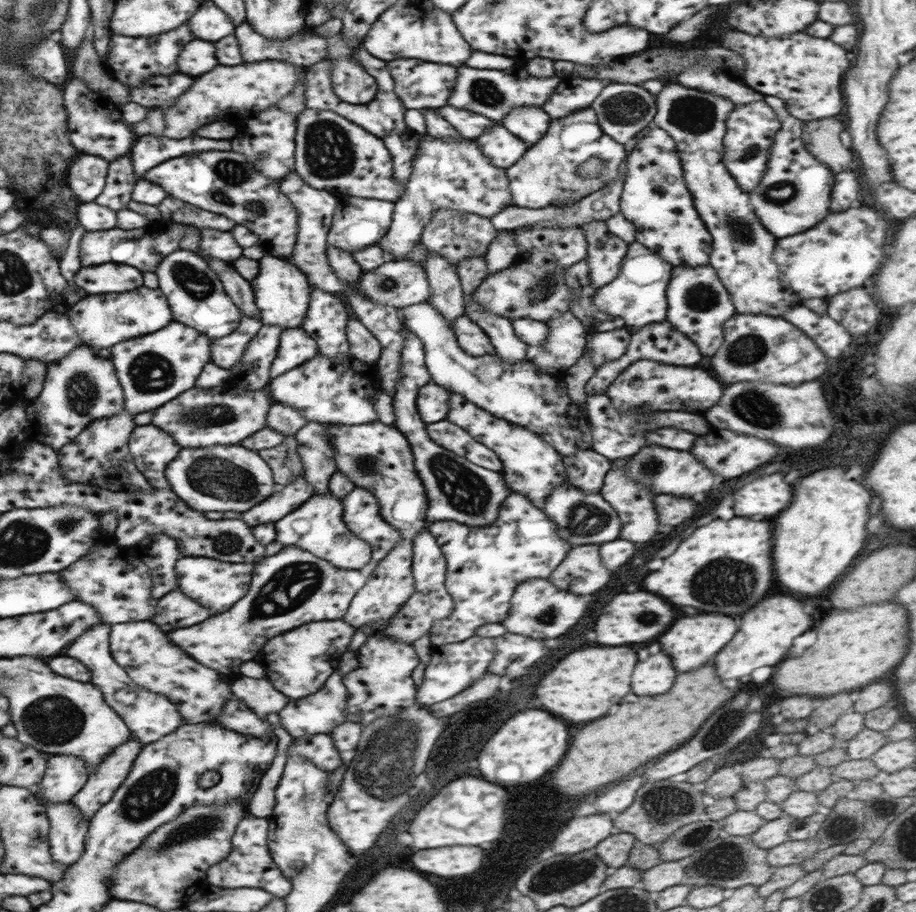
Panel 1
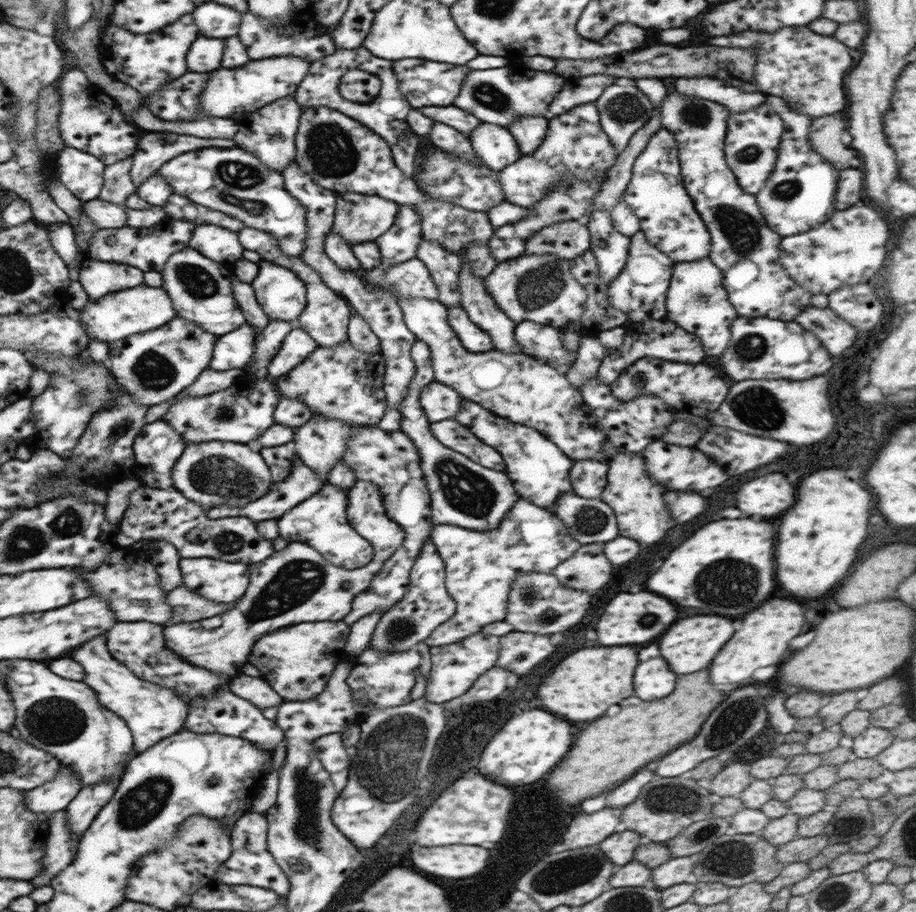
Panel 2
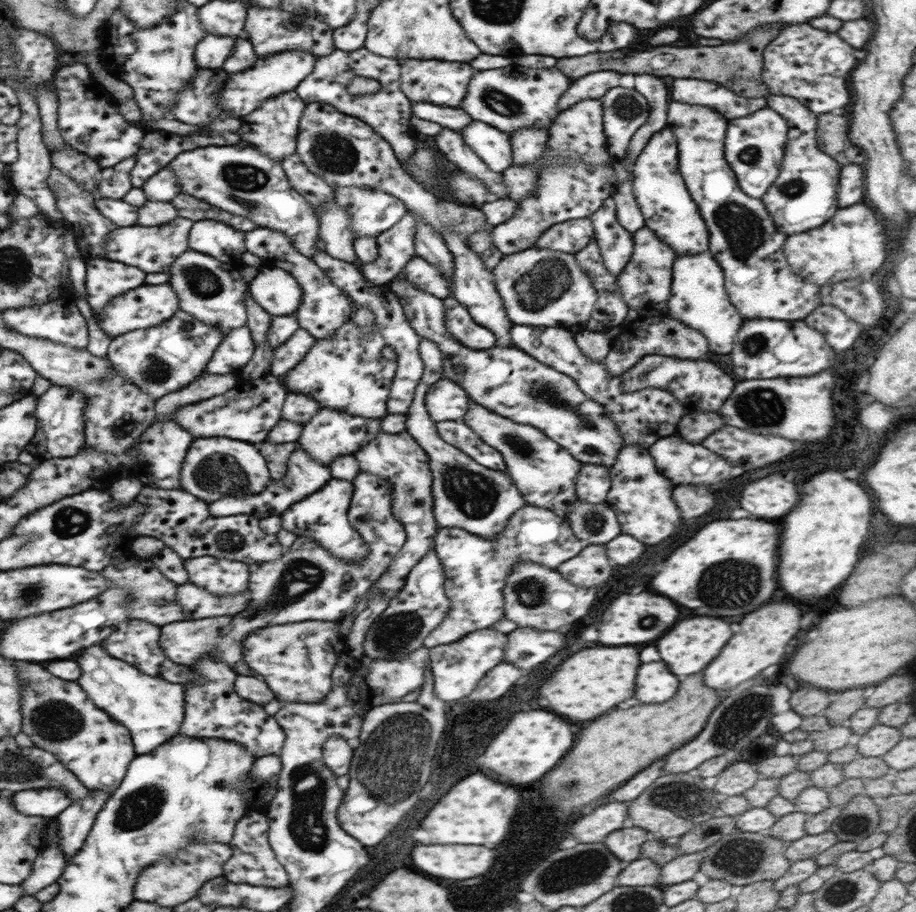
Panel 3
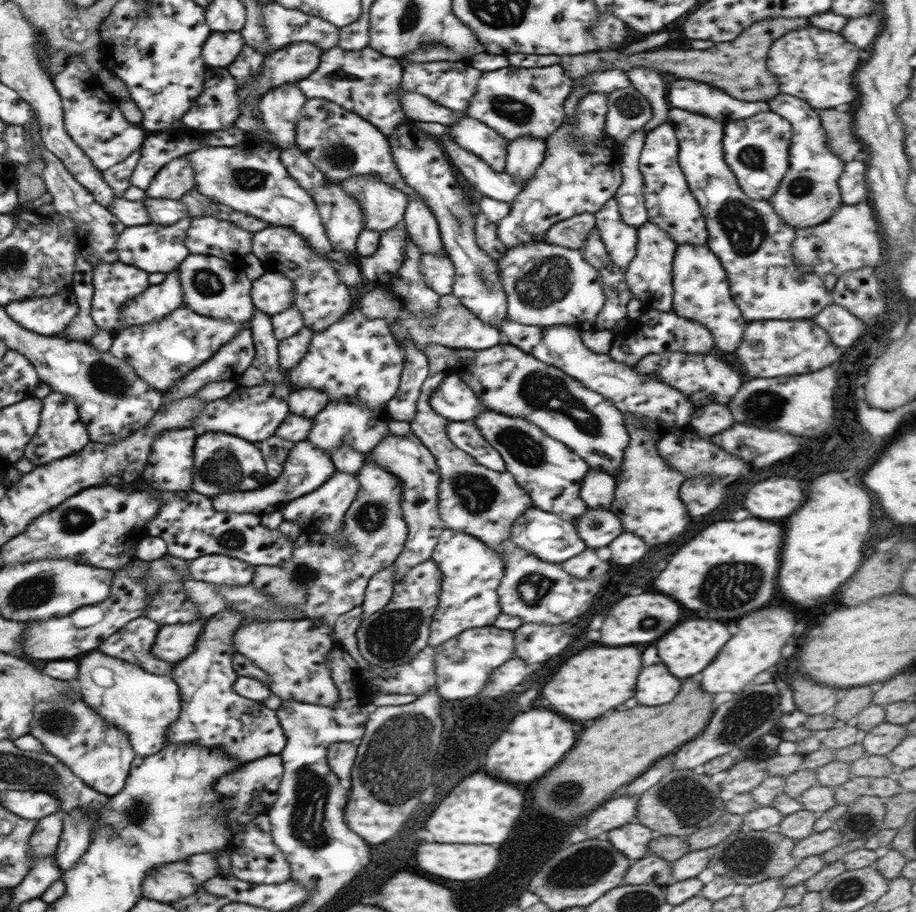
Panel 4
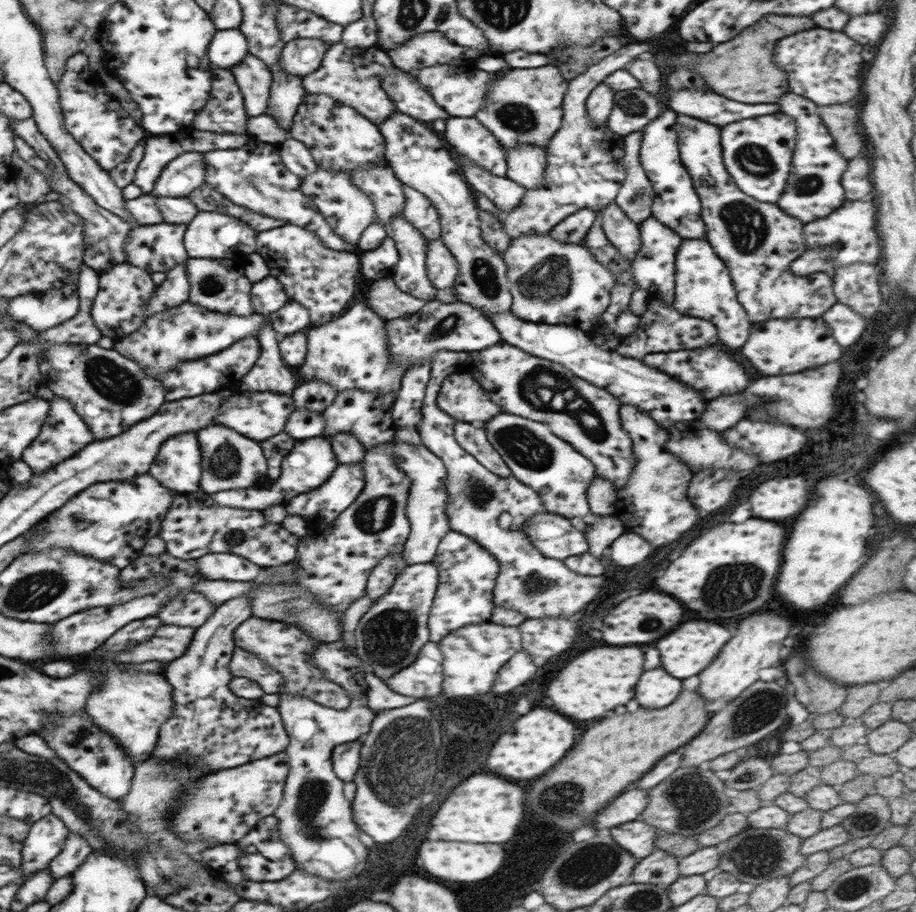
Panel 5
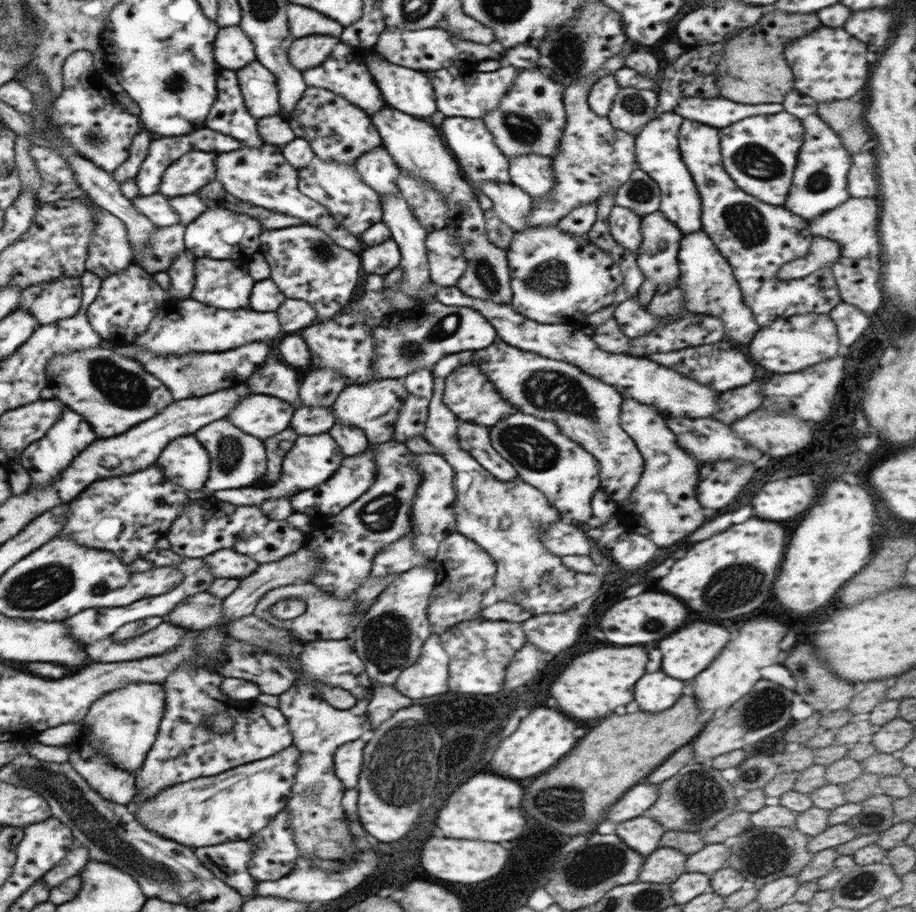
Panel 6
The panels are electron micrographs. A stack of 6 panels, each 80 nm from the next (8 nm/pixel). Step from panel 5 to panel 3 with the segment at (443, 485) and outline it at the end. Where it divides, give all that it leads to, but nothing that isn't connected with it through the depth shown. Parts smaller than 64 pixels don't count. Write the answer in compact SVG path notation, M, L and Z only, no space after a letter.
M407 431L400 434L382 433L376 434L371 438L370 442L359 446L358 450L353 452L353 457L358 463L359 472L367 472L368 474L375 474L380 478L385 478L392 486L392 514L395 515L396 520L399 520L405 528L406 542L403 548L399 550L398 554L392 558L388 568L384 574L380 575L375 581L375 587L383 592L386 598L394 598L396 594L402 590L405 585L405 578L408 573L416 566L416 563L430 550L434 549L434 537L440 528L436 522L433 513L434 497L432 497L432 473L429 469L429 458L426 451L416 442Z

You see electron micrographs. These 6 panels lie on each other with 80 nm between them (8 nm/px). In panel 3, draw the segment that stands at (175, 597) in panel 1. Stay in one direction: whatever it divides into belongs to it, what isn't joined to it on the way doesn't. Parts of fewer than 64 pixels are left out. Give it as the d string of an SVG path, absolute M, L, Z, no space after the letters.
M184 584L184 586L178 586L176 600L180 602L186 620L198 620L198 618L239 613L249 602L246 592L239 592L236 596L216 598L208 594L204 588L198 588L194 584Z

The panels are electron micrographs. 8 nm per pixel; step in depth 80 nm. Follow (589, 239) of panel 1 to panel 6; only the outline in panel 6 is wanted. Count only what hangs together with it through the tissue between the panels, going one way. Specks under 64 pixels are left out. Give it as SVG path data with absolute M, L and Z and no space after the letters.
M614 205L608 219L612 238L630 252L638 252L643 236L641 218L629 208Z

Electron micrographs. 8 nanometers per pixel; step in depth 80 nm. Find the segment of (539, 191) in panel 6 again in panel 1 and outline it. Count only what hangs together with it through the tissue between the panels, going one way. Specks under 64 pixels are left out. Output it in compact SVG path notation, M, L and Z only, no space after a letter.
M527 106L512 109L501 120L500 124L504 125L530 148L546 134L551 121L552 119L542 107Z

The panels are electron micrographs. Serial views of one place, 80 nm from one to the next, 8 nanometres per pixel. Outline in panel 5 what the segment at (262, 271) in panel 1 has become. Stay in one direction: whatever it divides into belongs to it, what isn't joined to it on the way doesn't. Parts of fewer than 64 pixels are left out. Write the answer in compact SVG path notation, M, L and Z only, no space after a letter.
M272 275L253 283L251 286L251 303L258 314L270 314L280 310L289 301L289 296L281 282Z

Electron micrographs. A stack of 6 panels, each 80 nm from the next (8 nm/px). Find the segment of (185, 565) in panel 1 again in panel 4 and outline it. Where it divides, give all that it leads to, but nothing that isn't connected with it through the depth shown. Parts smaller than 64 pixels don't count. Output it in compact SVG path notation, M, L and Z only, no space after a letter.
M208 554L189 561L190 576L210 584L244 586L254 576L254 565L238 558L220 554Z

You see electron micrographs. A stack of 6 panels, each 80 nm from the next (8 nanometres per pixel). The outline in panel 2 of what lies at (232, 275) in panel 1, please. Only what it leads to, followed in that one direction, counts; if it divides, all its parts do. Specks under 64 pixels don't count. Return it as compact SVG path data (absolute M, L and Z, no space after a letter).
M234 276L231 280L231 287L235 301L244 313L245 320L255 326L256 336L259 336L261 330L270 320L265 315L263 308L258 304L252 285L242 282L238 277Z

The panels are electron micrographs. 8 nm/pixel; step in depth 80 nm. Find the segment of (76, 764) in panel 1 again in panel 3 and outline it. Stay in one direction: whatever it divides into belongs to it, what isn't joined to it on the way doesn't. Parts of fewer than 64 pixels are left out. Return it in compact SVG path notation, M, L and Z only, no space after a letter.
M58 787L12 793L13 804L26 816L57 817L70 803L69 794Z

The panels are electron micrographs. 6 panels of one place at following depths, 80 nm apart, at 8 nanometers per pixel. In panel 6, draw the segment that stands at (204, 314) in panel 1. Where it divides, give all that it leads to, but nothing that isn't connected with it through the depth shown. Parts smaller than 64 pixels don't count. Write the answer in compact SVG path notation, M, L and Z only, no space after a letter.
M196 258L193 266L195 284L190 299L222 310L248 310L254 279L249 275L246 260L214 260L213 258Z

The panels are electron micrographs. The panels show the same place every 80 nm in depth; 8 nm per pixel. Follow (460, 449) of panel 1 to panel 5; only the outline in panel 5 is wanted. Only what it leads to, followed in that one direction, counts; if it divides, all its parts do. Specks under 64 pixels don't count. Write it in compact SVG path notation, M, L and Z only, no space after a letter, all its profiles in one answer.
M457 421L454 426L456 442L471 454L484 468L491 470L501 477L511 475L511 470L506 466L504 459L488 442L487 434L481 425Z

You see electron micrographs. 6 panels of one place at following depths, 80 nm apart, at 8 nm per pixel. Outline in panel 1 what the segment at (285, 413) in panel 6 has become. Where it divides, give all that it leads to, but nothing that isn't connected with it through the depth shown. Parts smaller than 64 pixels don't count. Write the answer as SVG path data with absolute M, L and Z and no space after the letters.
M230 384L220 388L196 388L186 390L179 397L154 410L152 426L162 428L184 448L210 448L211 446L238 445L240 440L252 436L266 426L266 412L274 404L266 388L248 391Z

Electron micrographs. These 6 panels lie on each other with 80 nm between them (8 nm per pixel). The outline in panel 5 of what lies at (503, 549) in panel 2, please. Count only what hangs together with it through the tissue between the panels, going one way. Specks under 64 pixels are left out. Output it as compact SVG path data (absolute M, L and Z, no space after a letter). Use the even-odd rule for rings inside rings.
M554 513L527 518L523 524L523 533L532 546L536 546L546 558L560 561L580 556L588 550L588 542L582 532L572 528L570 520ZM450 531L440 541L431 562L440 572L432 608L429 614L429 641L439 643L451 632L470 624L482 624L491 620L494 610L492 588L500 572L499 564L480 544L465 534Z

